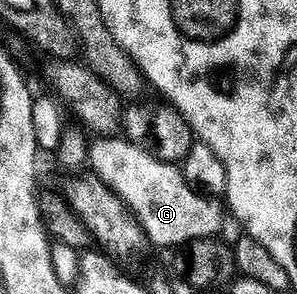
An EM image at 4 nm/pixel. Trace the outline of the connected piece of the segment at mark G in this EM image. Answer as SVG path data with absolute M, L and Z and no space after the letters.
M101 138L88 152L88 163L95 176L124 202L141 224L150 245L176 249L181 242L220 237L227 220L222 201L202 194L185 180L182 169L155 158L129 139Z

